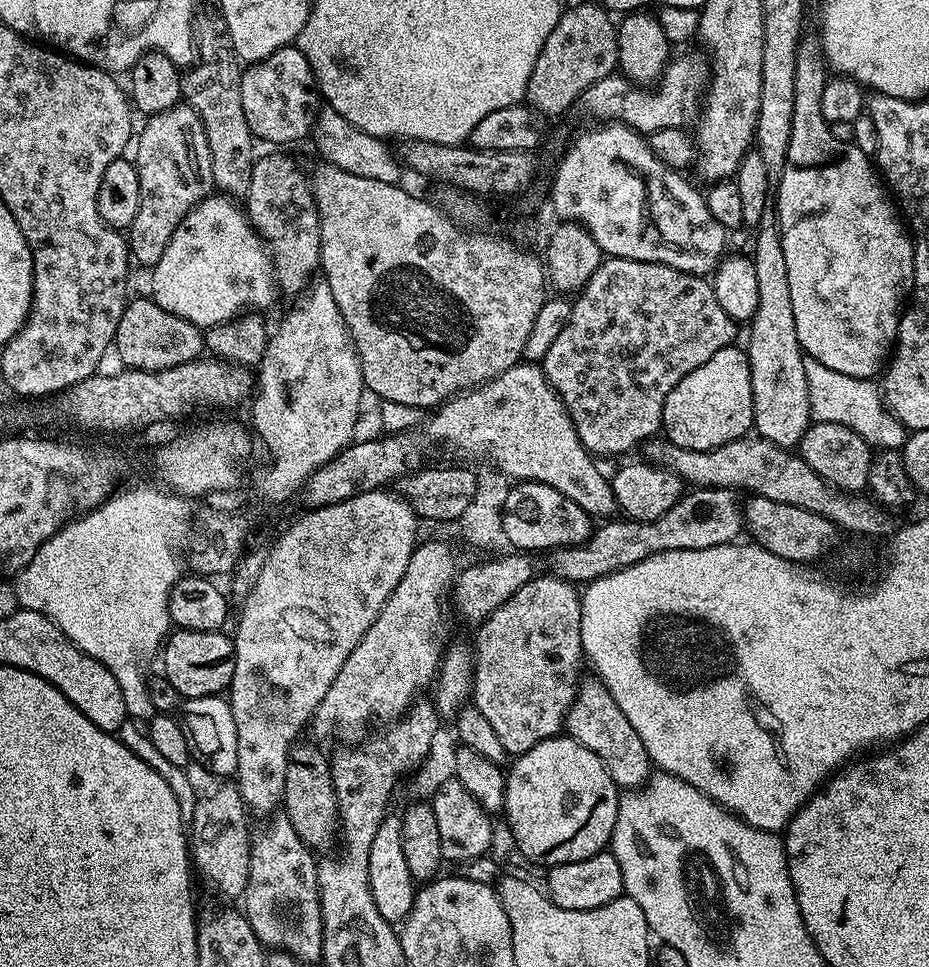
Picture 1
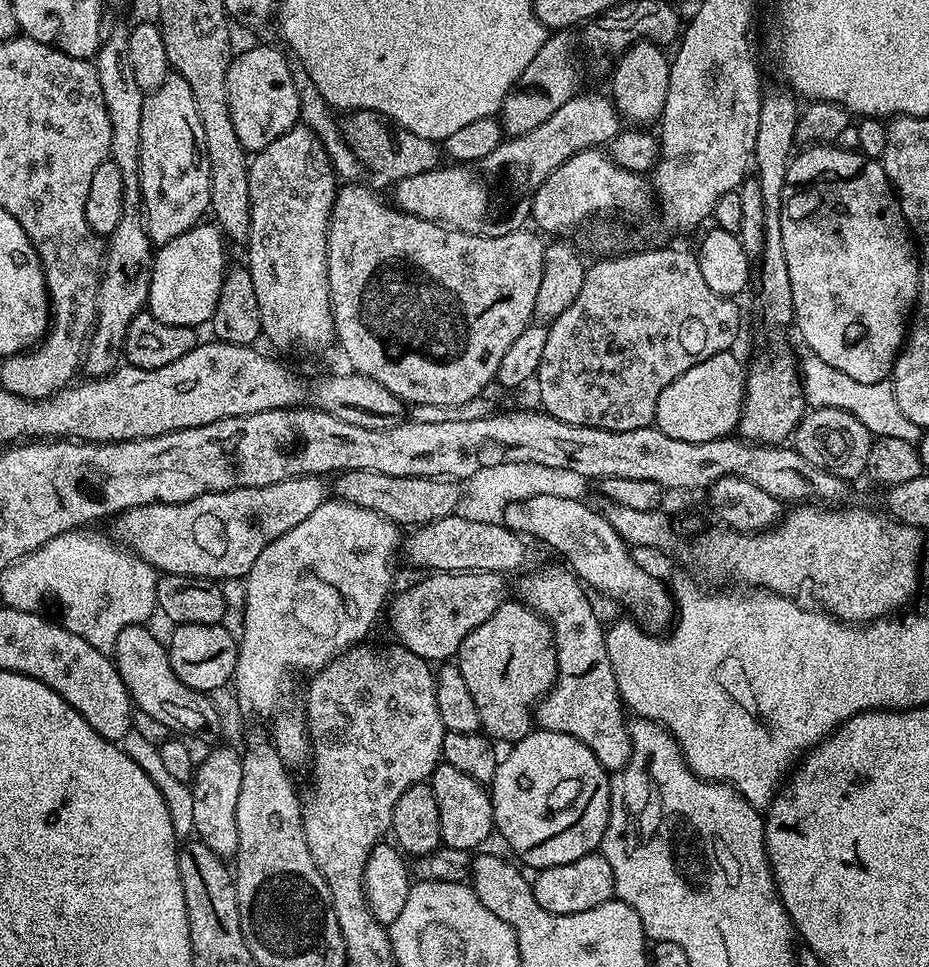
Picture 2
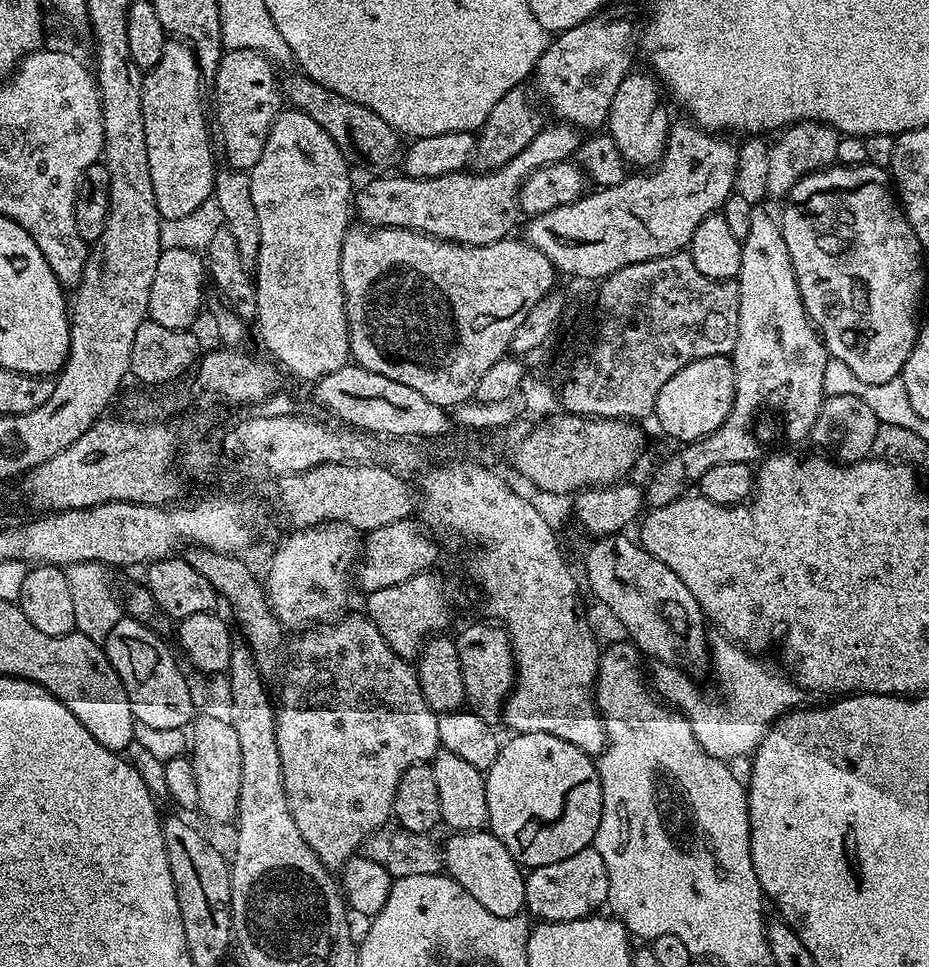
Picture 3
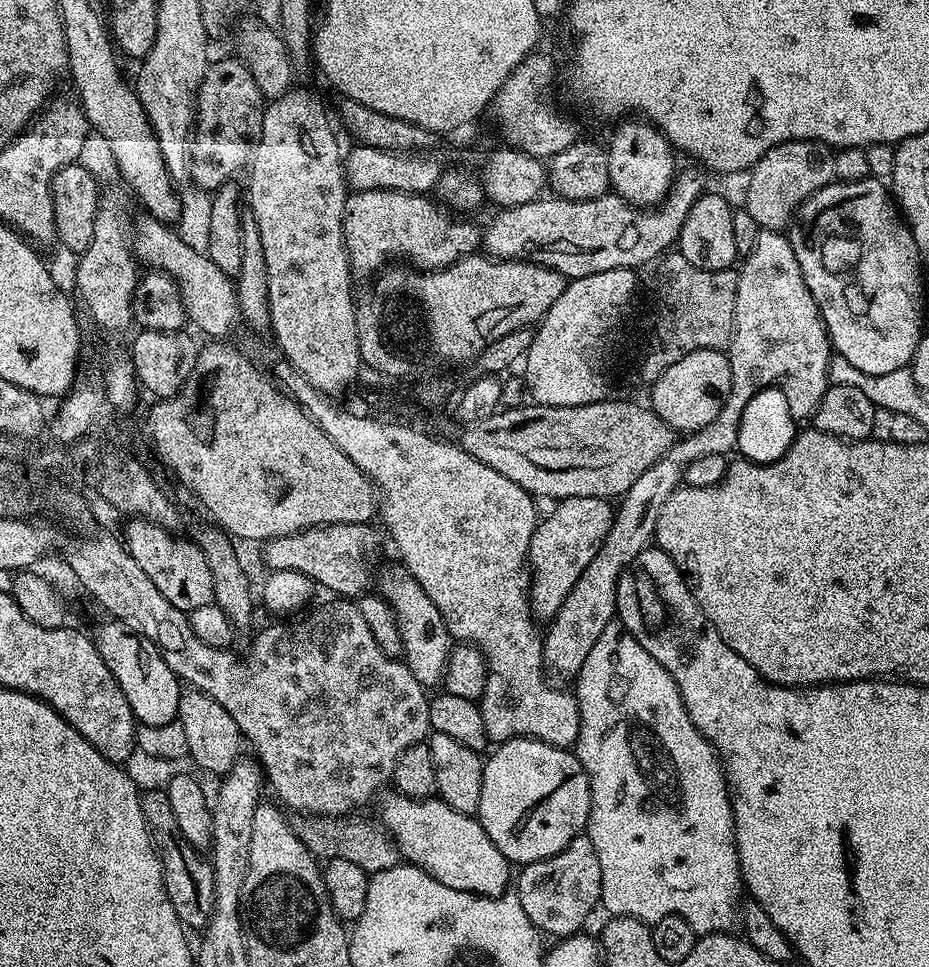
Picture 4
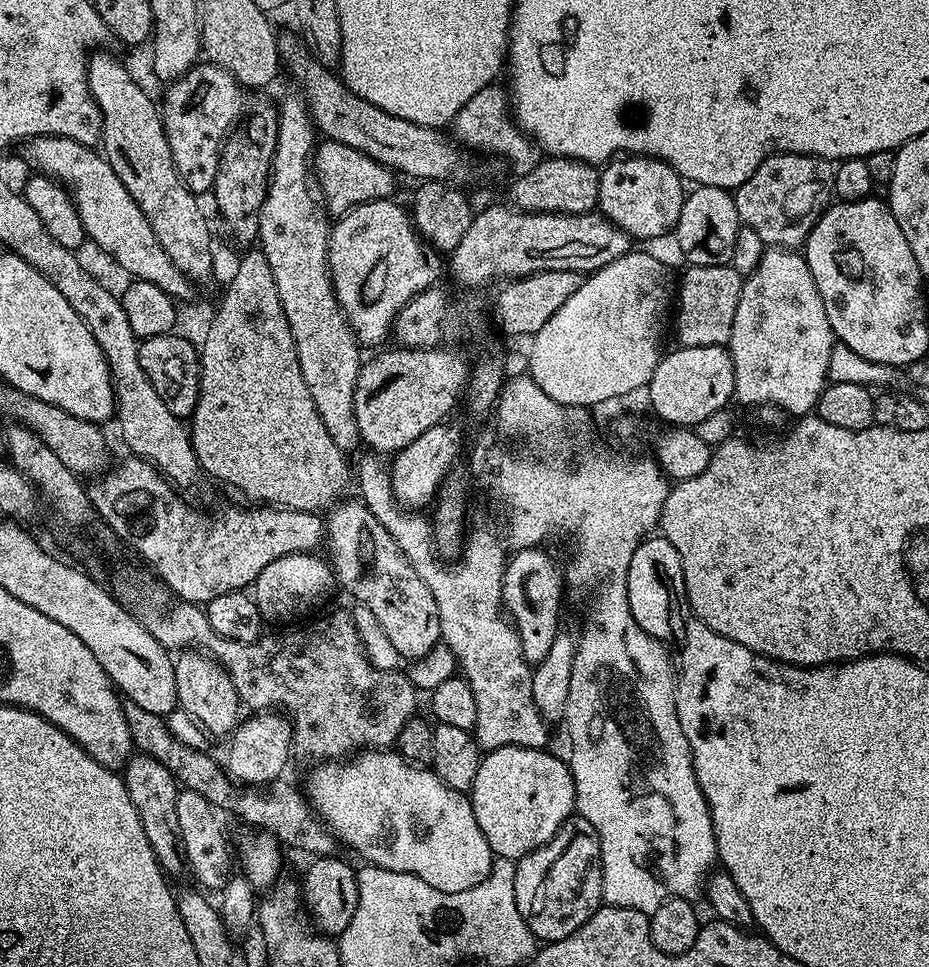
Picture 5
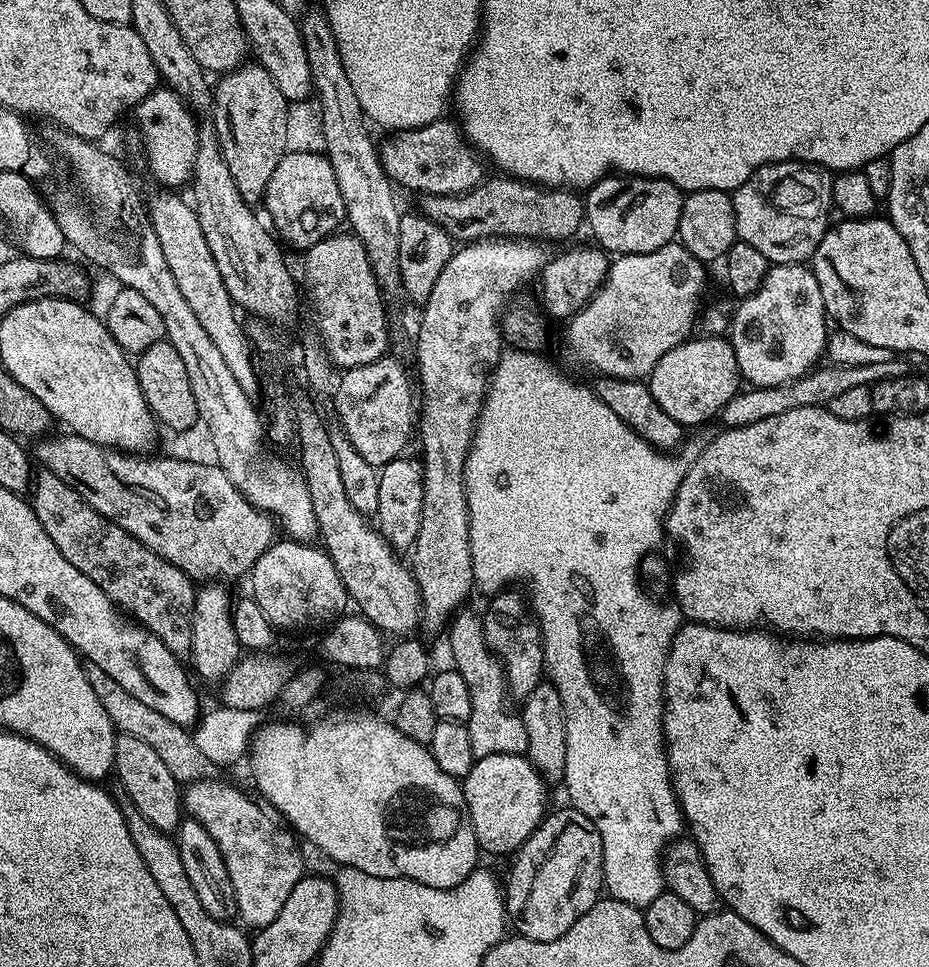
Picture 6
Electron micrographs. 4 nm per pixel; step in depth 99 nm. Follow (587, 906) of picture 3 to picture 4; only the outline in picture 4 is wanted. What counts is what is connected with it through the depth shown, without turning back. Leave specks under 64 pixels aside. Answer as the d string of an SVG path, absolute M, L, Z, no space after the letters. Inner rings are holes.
M586 834L576 836L558 854L533 864L525 864L519 869L520 889L518 895L522 902L522 910L526 910L526 918L541 933L548 932L552 938L574 936L588 920L588 915L600 904L600 887L602 886L602 870L598 866L598 854L594 850L594 842Z

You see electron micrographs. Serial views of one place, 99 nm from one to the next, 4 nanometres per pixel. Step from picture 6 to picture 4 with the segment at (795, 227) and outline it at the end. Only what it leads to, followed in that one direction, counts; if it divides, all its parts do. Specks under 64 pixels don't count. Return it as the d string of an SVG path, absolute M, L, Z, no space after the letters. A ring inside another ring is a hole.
M817 140L782 142L752 165L746 179L748 189L744 192L743 211L748 212L754 222L758 222L761 230L778 232L791 225L806 198L836 180L834 152L827 144L820 144Z

